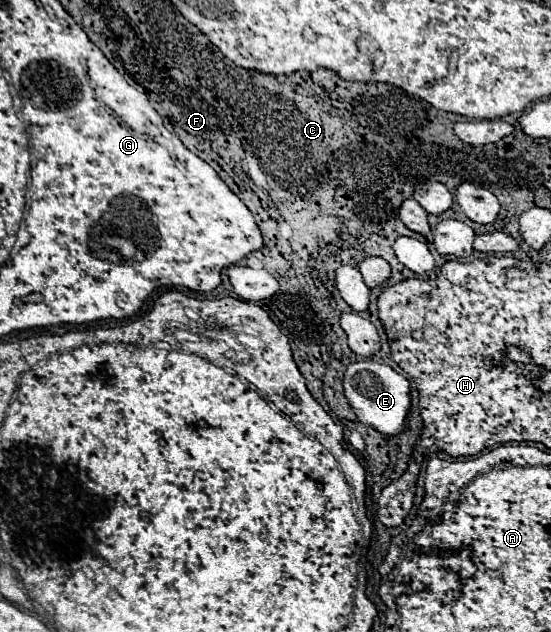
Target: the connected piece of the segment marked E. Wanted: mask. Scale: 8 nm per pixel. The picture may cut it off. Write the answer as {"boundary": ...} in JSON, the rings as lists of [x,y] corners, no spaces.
{"boundary":[[[370,359],[350,363],[344,375],[344,395],[364,425],[370,425],[386,435],[396,435],[404,431],[404,417],[410,407],[410,383],[390,365]]]}

